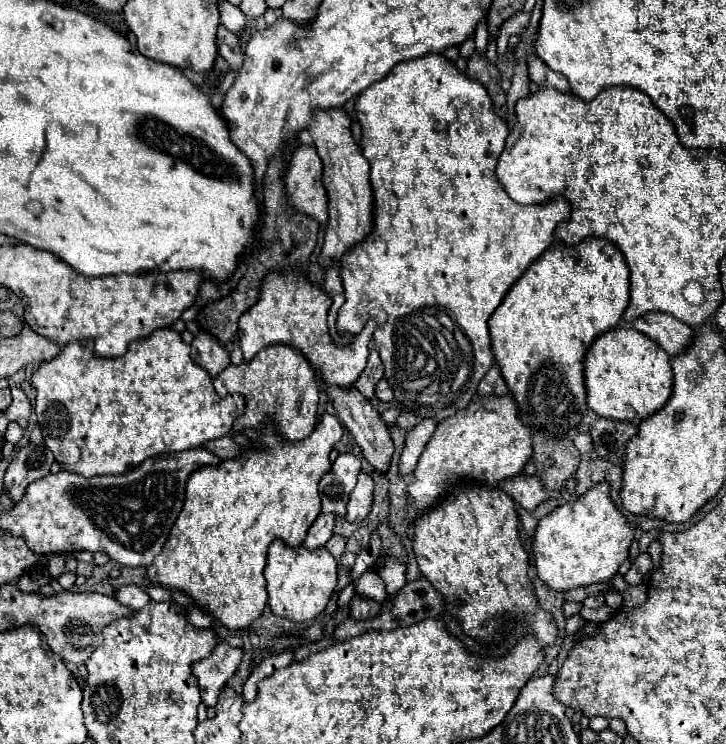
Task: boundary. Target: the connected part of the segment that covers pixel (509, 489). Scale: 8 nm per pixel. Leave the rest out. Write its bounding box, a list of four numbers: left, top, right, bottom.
[498,476,560,510]

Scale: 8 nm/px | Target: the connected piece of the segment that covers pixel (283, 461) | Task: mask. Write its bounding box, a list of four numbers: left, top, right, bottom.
[146,414,344,630]

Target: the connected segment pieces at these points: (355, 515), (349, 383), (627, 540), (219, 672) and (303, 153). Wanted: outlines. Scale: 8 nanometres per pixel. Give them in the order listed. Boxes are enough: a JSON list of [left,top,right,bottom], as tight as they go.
[[346,472,374,522],[238,272,376,388],[532,484,636,592],[192,644,242,706],[286,144,328,224]]

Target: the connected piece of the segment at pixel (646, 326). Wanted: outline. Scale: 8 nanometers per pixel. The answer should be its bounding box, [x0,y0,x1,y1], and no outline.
[634,312,694,356]

